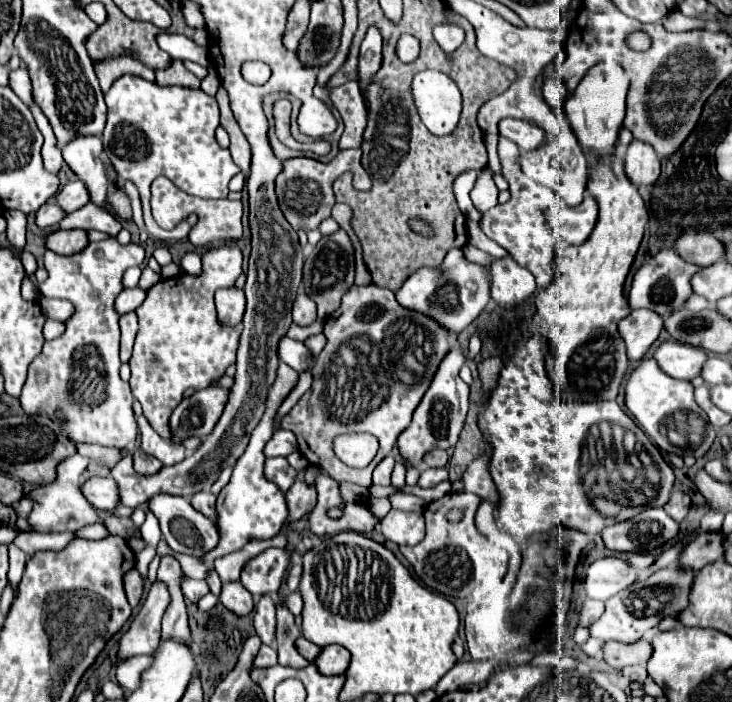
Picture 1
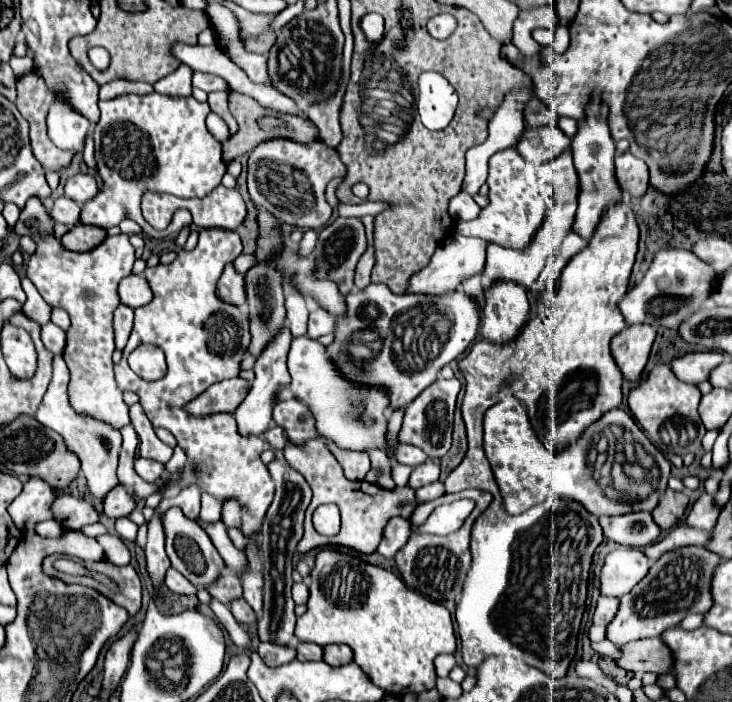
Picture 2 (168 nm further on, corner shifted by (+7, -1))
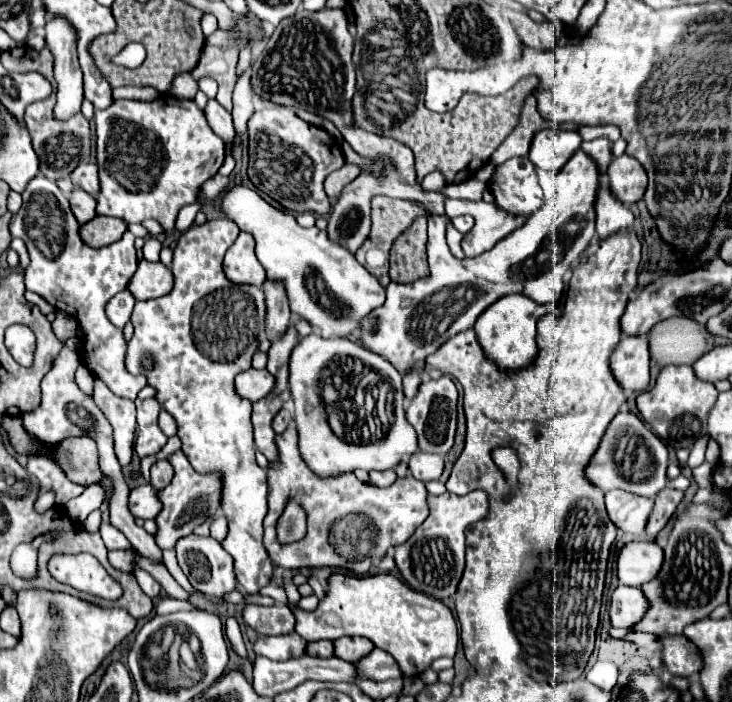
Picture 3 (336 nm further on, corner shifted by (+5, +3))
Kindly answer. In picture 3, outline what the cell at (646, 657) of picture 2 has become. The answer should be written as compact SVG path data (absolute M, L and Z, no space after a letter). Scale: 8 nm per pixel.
M660 636L660 644L662 664L670 674L688 678L702 670L702 656L686 636Z

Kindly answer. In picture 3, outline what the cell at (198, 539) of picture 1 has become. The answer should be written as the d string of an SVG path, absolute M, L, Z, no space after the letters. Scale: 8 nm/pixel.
M188 534L186 538L180 538L176 542L176 556L178 556L178 566L182 572L188 576L190 584L210 596L210 598L222 598L226 592L232 592L236 588L236 578L234 578L234 568L232 568L232 558L230 554L220 546L218 540L212 536L198 536L198 534Z

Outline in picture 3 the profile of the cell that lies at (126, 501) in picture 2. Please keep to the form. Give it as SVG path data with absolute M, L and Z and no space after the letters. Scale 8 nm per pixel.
M150 484L132 488L130 496L128 496L128 506L130 506L130 512L142 520L156 518L156 514L162 508L162 504L156 498L156 490Z

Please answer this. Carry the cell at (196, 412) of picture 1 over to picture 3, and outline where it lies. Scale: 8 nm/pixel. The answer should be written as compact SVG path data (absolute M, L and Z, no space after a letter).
M246 370L236 376L236 394L240 398L246 398L250 402L256 402L264 398L272 386L274 386L274 376L268 370Z

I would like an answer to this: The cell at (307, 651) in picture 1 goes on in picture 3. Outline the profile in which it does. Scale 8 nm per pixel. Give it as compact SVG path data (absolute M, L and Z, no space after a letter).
M318 640L318 642L310 642L306 648L308 656L318 656L318 658L330 658L334 654L334 646L330 640Z

